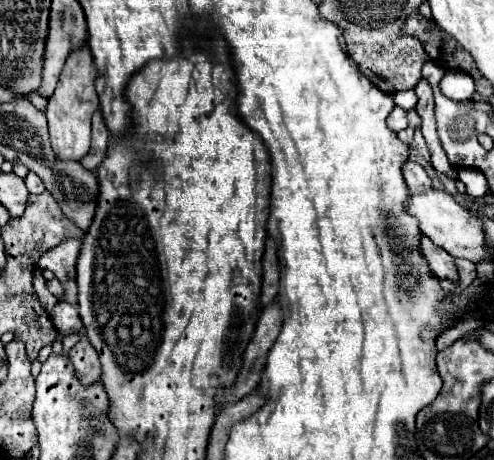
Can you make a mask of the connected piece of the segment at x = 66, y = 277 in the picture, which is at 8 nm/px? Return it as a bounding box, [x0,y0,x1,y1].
[39,238,81,304]

